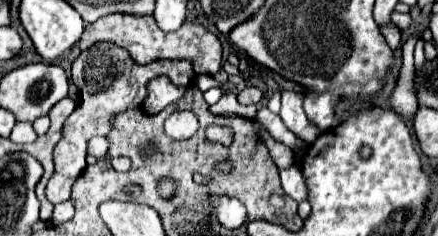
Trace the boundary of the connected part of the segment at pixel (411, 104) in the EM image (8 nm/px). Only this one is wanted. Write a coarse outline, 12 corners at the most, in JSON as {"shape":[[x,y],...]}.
{"shape":[[417,31],[402,46],[399,83],[391,106],[409,122],[417,112],[414,48]]}

